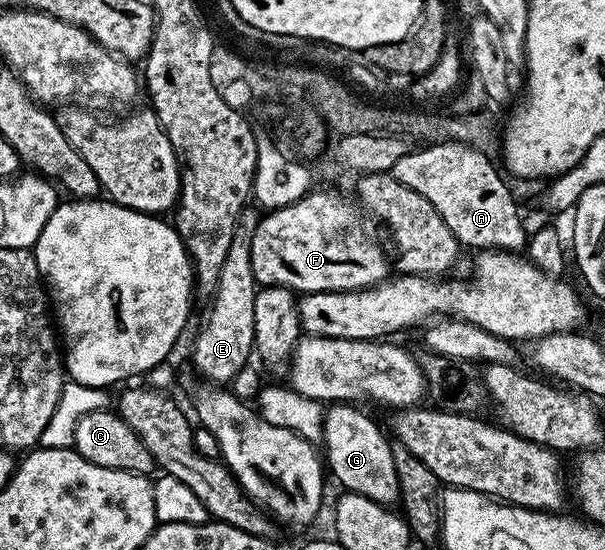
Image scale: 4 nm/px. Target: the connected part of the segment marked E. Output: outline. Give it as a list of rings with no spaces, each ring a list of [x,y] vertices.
[[[248,203],[239,211],[223,269],[211,298],[209,315],[195,339],[193,363],[208,382],[225,385],[245,365],[254,352],[254,303],[259,284],[251,269],[251,243],[263,218],[256,204]]]

